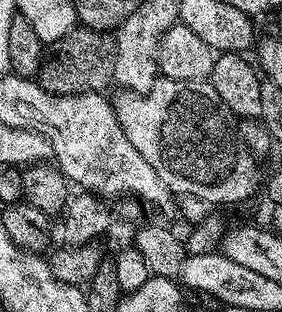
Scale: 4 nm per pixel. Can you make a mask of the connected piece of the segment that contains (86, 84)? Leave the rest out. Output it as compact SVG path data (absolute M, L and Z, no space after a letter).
M76 26L46 49L37 82L42 88L58 96L76 96L82 92L103 92L106 84L110 85L114 78L114 35Z

